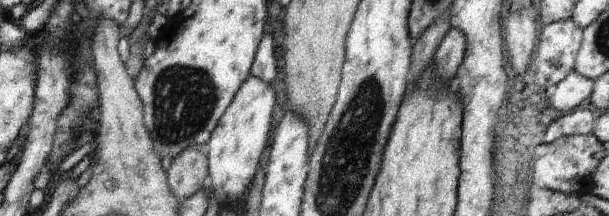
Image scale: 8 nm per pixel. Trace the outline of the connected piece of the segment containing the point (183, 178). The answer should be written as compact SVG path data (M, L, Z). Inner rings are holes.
M201 146L188 147L184 151L180 151L176 157L173 158L172 164L167 171L168 185L170 191L176 195L176 199L188 199L200 191L208 180L208 161L207 156L201 152Z

